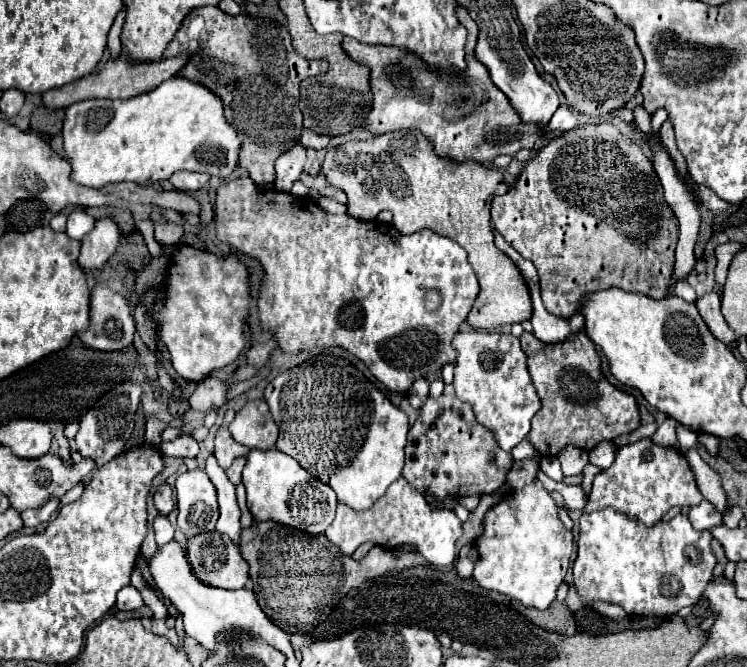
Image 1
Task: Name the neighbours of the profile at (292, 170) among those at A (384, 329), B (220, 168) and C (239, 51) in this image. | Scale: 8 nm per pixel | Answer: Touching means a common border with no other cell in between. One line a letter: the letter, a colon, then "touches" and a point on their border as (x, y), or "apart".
A: touches (280, 191)
B: apart
C: touches (278, 157)

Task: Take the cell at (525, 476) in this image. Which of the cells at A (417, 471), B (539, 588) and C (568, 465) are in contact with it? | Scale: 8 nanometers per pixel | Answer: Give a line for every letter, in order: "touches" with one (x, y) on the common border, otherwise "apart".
A: touches (507, 472)
B: touches (523, 486)
C: apart

